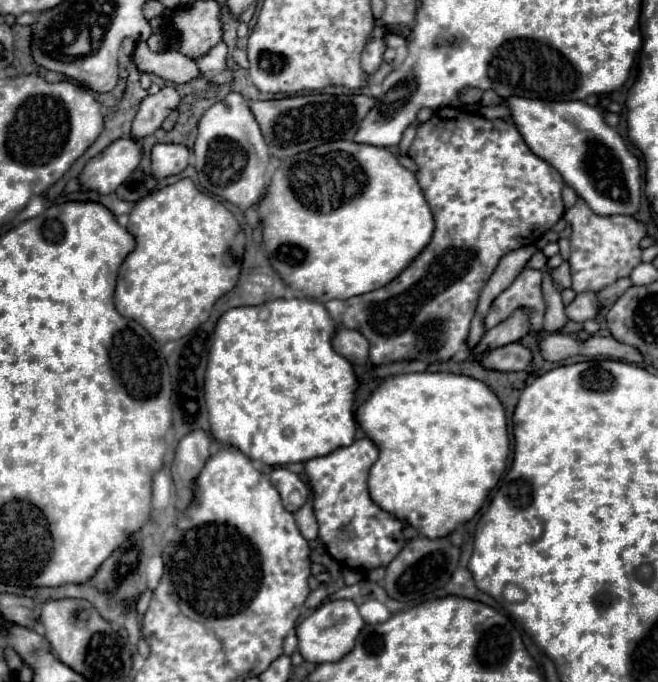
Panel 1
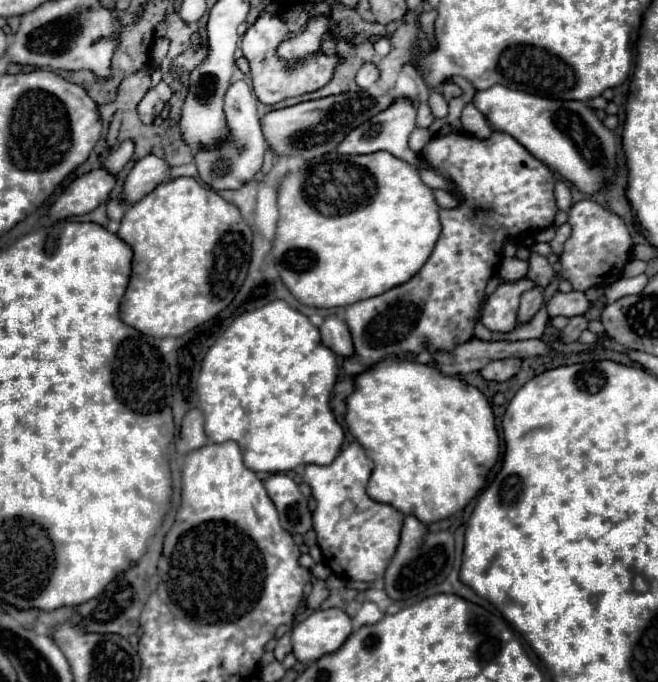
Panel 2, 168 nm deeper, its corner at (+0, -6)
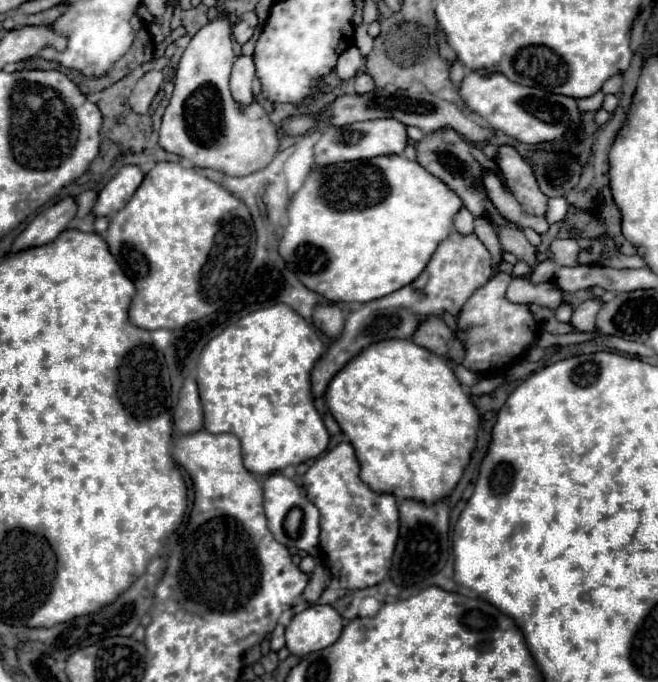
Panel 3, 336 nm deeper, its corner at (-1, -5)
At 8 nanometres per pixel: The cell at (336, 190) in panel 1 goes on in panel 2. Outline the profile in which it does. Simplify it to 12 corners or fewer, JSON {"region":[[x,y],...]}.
{"region":[[334,152],[282,178],[274,266],[350,306],[440,234],[416,166]]}

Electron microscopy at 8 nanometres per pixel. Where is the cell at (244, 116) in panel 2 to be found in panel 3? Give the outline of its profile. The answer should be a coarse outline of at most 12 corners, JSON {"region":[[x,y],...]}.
{"region":[[239,55],[231,71],[231,93],[239,105],[253,103],[255,65]]}

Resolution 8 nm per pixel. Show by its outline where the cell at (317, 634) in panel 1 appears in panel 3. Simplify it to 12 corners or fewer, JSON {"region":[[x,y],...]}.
{"region":[[311,605],[285,627],[299,657],[337,641],[343,619],[331,605]]}

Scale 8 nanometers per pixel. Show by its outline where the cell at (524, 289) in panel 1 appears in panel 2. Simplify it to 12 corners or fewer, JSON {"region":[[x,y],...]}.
{"region":[[528,278],[504,282],[486,300],[482,324],[494,332],[516,326],[520,296]]}

